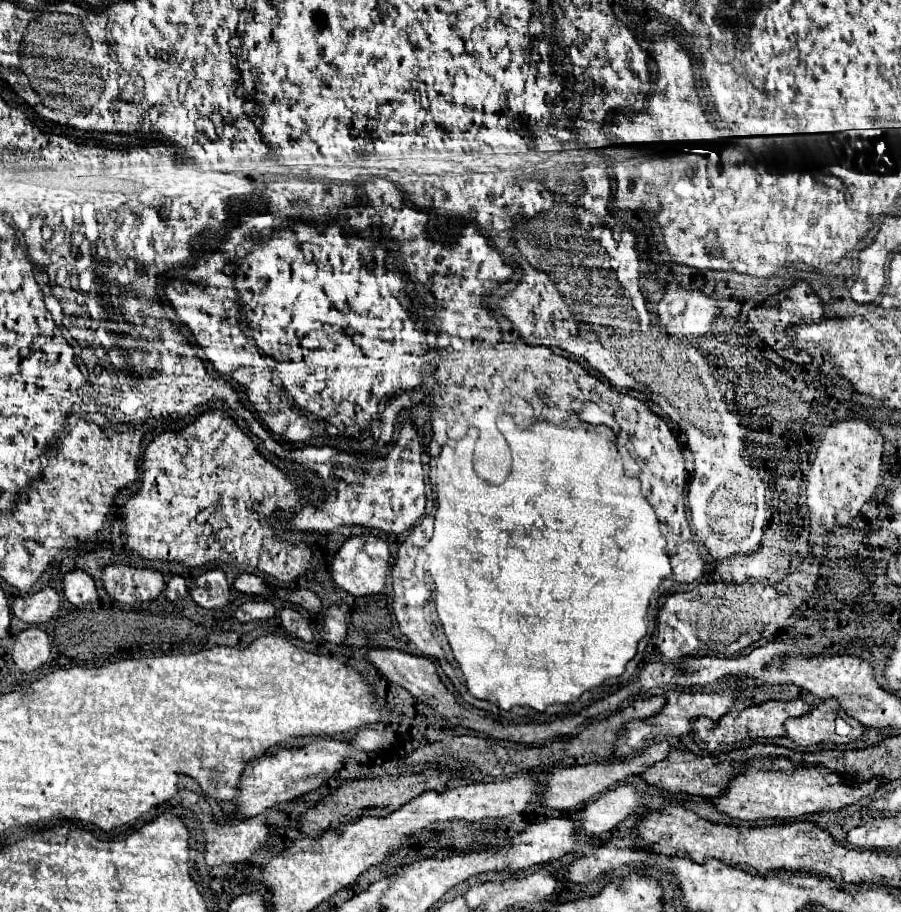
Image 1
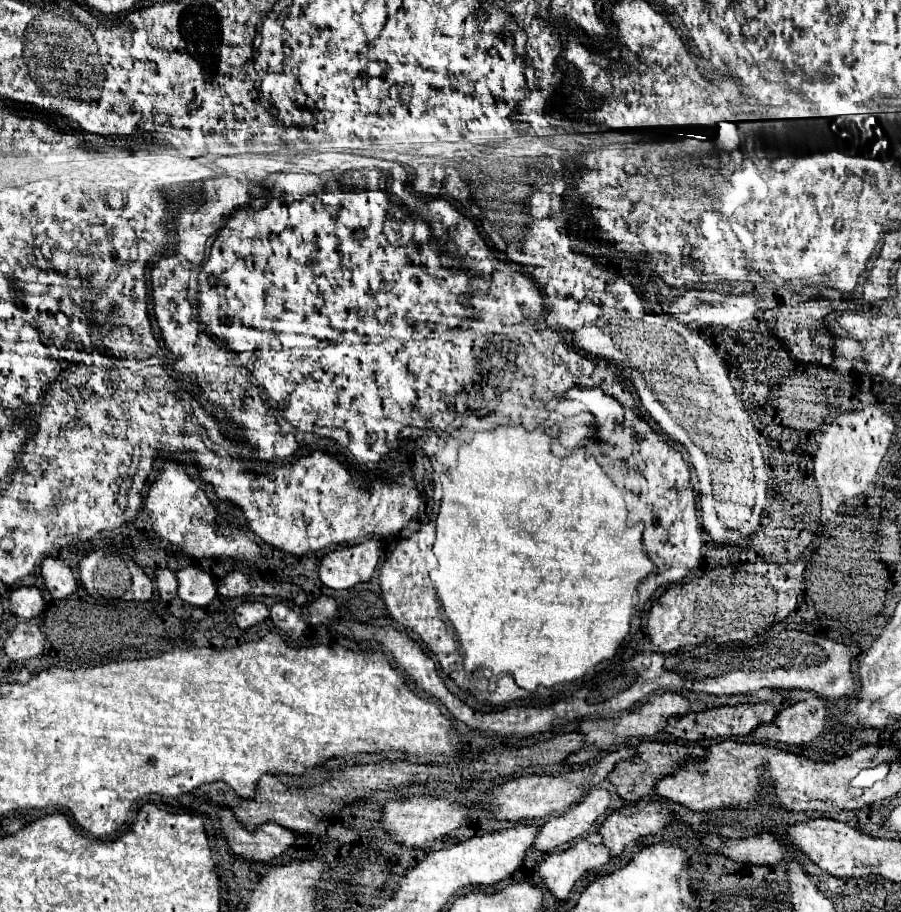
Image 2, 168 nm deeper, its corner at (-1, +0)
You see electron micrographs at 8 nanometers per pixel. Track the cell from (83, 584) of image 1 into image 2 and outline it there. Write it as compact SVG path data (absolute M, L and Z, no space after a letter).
M46 558L42 562L42 576L46 580L46 588L52 594L52 598L68 598L78 592L80 584L68 564L56 558Z

